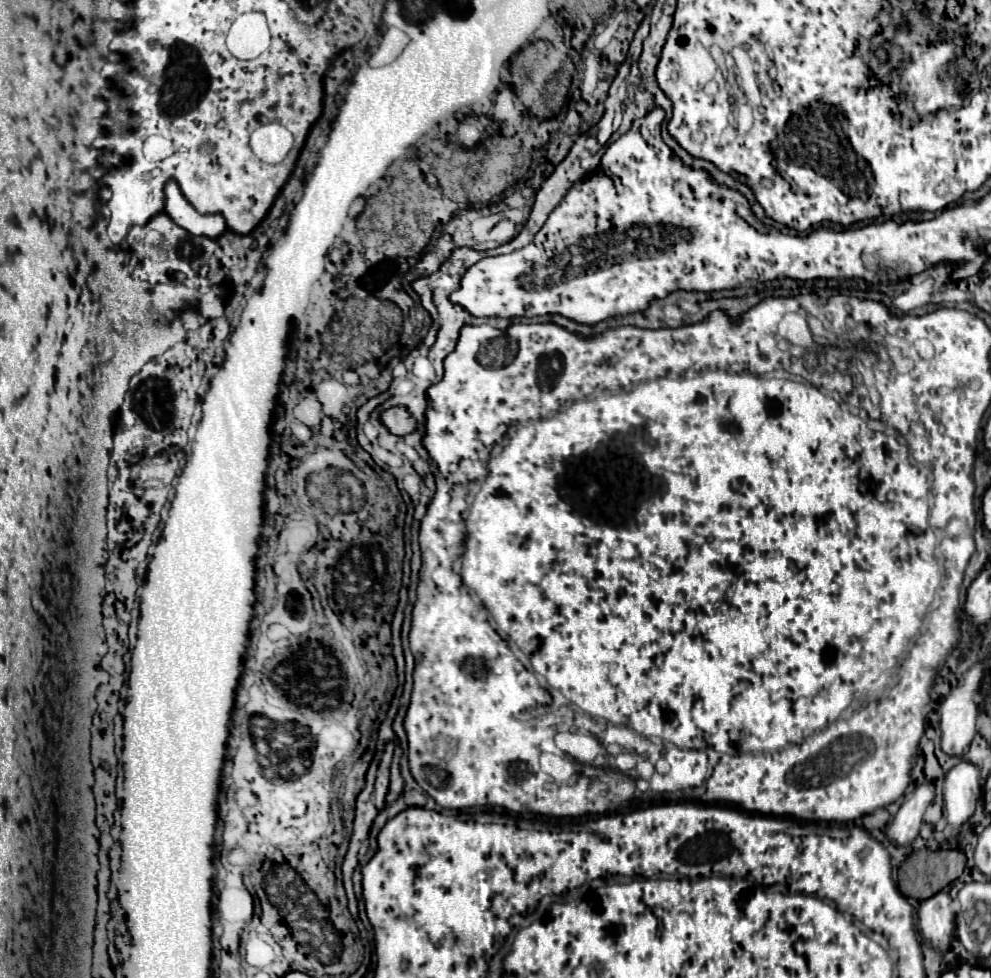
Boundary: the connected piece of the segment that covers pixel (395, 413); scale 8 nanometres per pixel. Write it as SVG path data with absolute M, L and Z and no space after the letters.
M401 406L385 410L383 412L383 422L391 430L391 434L395 434L395 436L409 434L413 430L413 426L415 426L415 420L411 418L411 414Z

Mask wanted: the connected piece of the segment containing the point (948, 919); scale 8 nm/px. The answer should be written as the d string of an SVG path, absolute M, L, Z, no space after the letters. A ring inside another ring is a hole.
M947 890L921 902L919 930L933 948L949 948L951 934L955 930L955 914L951 912L951 896Z

